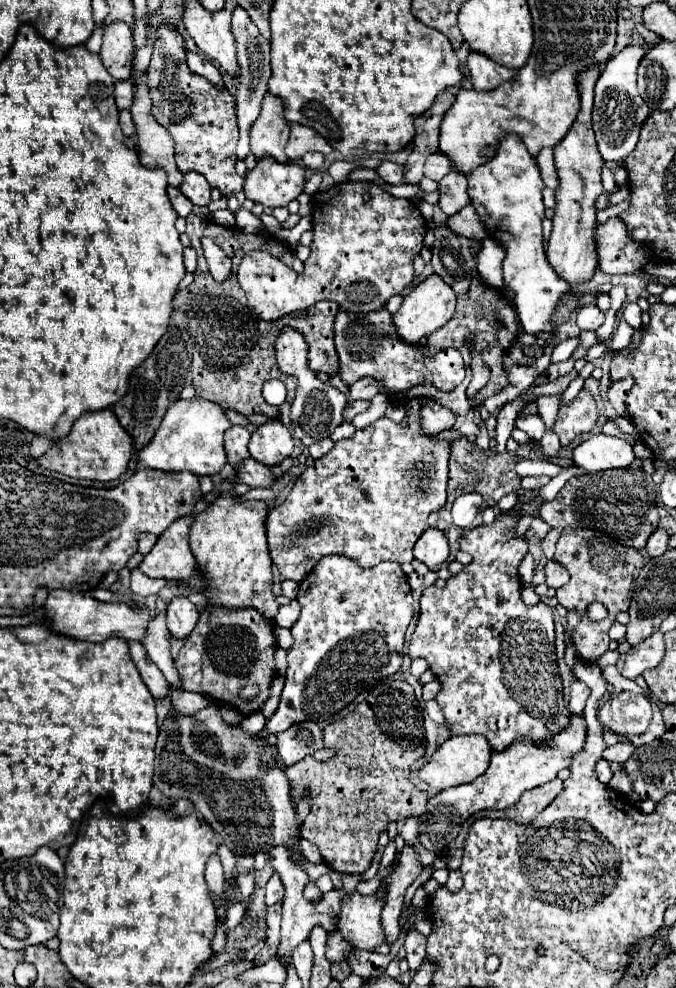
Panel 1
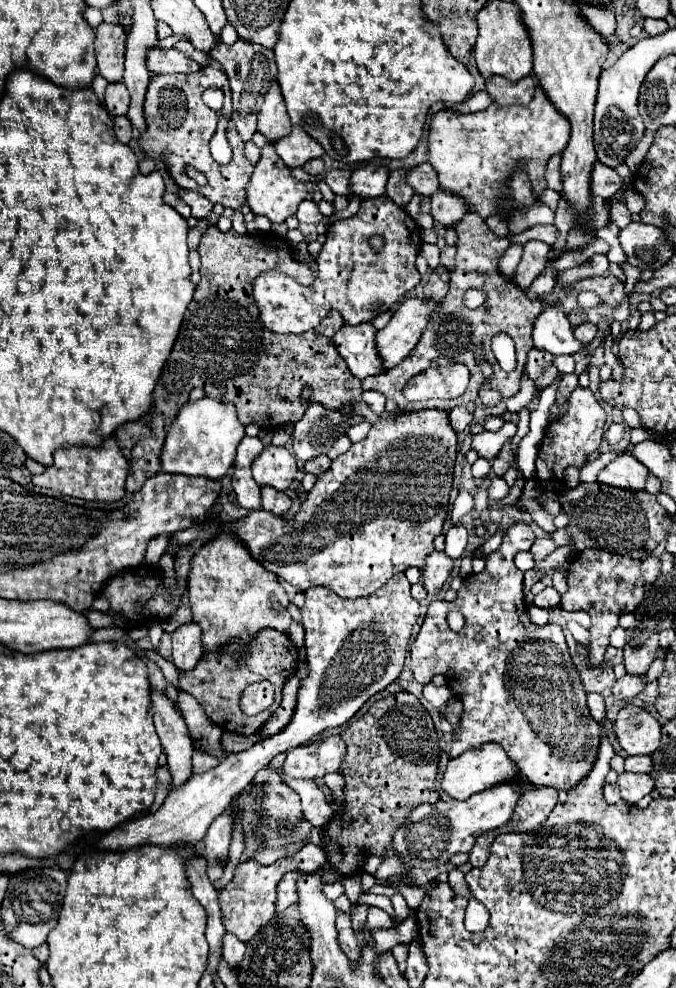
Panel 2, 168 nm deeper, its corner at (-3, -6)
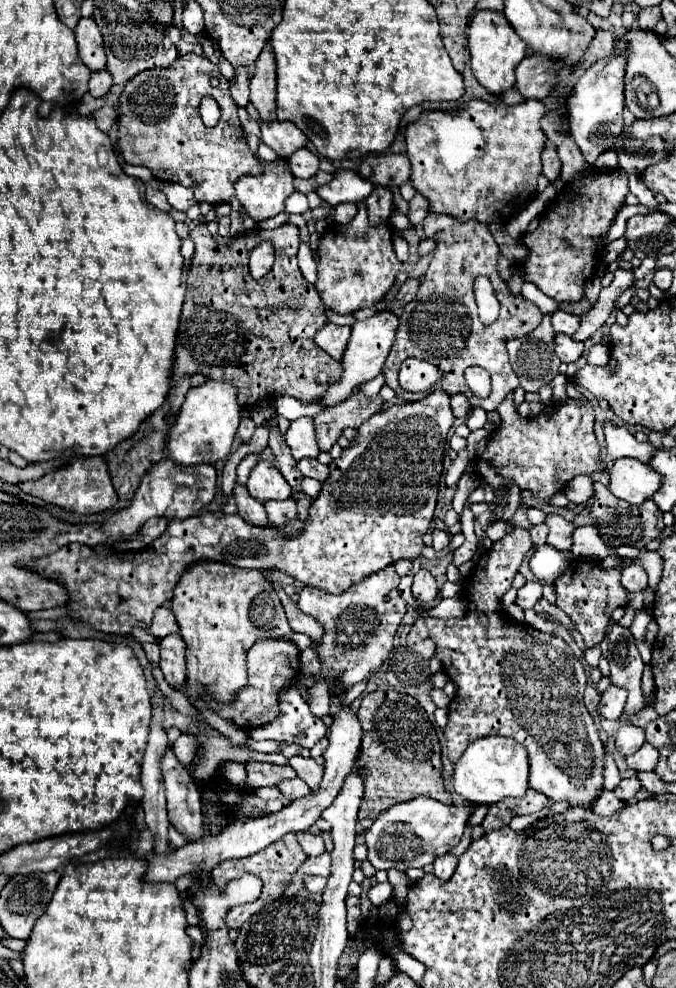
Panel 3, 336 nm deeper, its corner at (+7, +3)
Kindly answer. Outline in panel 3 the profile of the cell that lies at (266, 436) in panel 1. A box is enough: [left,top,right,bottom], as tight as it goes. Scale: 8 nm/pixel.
[248,460,290,500]

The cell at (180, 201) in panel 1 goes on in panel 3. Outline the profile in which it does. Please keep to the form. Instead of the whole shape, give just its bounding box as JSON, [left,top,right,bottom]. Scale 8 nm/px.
[146,186,170,212]

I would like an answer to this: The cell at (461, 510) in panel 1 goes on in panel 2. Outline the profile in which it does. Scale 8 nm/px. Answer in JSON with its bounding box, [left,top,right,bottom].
[444,525,468,559]

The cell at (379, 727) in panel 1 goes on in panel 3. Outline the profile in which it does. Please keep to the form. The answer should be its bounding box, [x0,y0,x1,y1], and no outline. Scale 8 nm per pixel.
[358,690,452,830]

